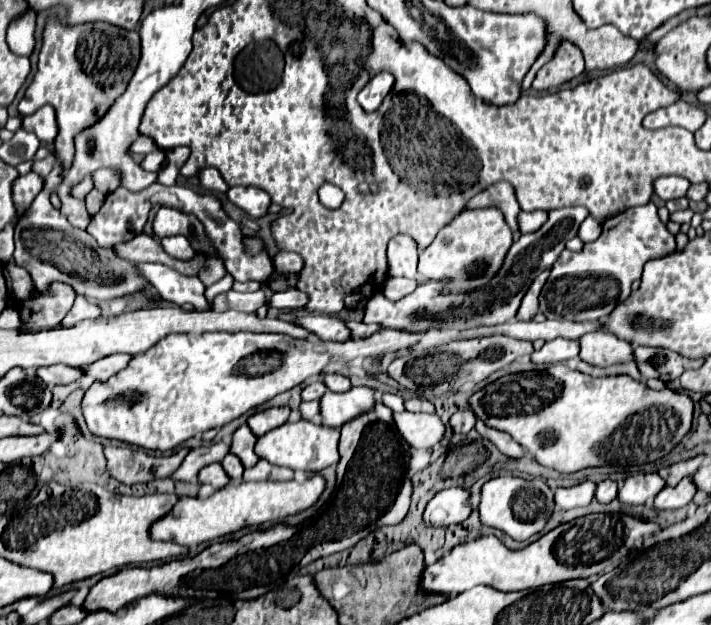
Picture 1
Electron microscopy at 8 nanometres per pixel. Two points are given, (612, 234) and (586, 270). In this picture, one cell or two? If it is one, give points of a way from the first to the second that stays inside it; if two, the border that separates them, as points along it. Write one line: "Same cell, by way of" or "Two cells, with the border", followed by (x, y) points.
Same cell, by way of (604, 252)

